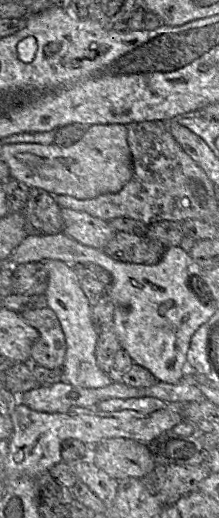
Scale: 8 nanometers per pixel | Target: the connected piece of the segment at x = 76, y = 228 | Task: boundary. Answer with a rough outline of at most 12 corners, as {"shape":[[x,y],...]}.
{"shape":[[61,208],[63,232],[102,250],[116,232],[109,221]]}

